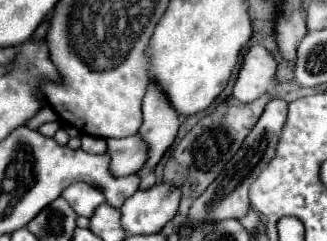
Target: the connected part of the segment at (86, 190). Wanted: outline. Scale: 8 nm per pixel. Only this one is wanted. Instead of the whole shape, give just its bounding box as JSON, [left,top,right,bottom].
[61,182,105,218]

